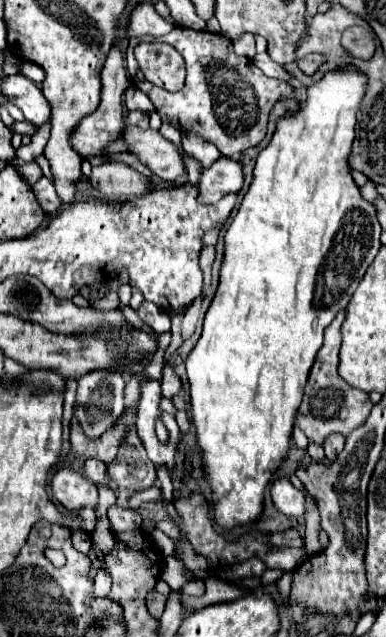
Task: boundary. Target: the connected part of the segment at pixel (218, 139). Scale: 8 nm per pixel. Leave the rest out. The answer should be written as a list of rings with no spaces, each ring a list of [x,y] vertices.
[[[177,25],[171,33],[155,41],[167,43],[183,55],[187,67],[185,87],[177,93],[167,93],[165,89],[145,81],[133,55],[135,45],[141,43],[139,37],[129,39],[129,47],[125,53],[127,73],[131,77],[131,83],[153,101],[155,111],[161,115],[163,123],[169,123],[179,131],[193,131],[205,137],[225,157],[233,157],[249,147],[259,145],[267,135],[269,113],[275,107],[275,103],[281,99],[295,99],[295,91],[291,85],[277,79],[269,79],[267,75],[263,75],[261,69],[257,69],[245,57],[237,57],[235,61],[231,61],[233,67],[215,61],[215,57],[221,59],[221,53],[235,53],[233,43],[223,35],[215,35],[209,31],[193,31]]]

